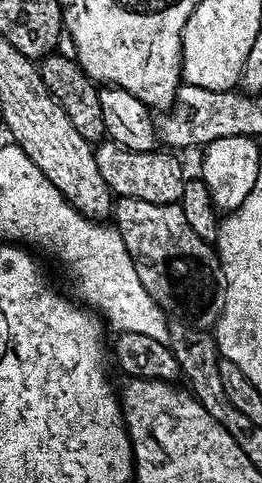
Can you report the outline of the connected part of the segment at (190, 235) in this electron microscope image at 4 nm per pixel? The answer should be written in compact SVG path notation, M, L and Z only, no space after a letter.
M118 198L115 203L117 231L123 237L123 245L127 245L127 253L131 253L131 261L135 261L139 281L143 281L147 293L151 293L156 303L169 295L169 283L165 283L165 259L173 259L173 255L201 259L205 275L213 275L213 267L221 267L221 263L213 263L216 250L201 240L200 233L189 224L189 215L183 208L181 203L152 203L138 199Z

